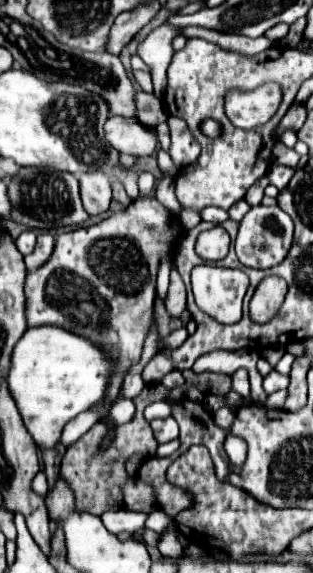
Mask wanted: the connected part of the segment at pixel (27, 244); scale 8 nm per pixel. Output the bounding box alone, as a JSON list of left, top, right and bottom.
[16,230,36,256]

